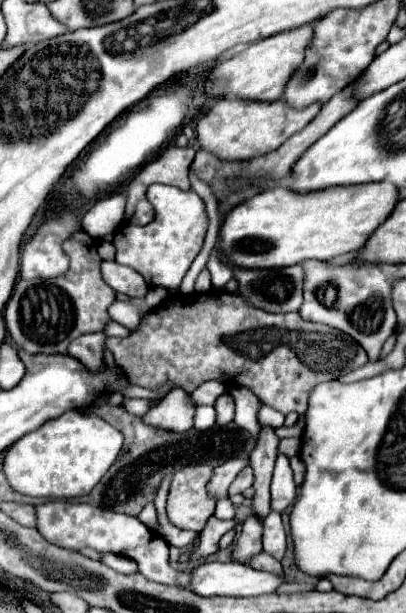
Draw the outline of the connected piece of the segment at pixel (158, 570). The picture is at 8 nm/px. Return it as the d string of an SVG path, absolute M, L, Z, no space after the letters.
M52 500L36 506L36 516L38 516L38 530L42 532L42 536L60 548L76 552L82 548L92 548L98 552L122 554L126 558L132 558L138 564L138 572L144 574L148 580L164 586L178 586L190 590L190 574L178 572L168 564L168 542L154 530L146 528L134 516L118 514L114 510L102 510L98 506L82 502L64 502L64 500Z

